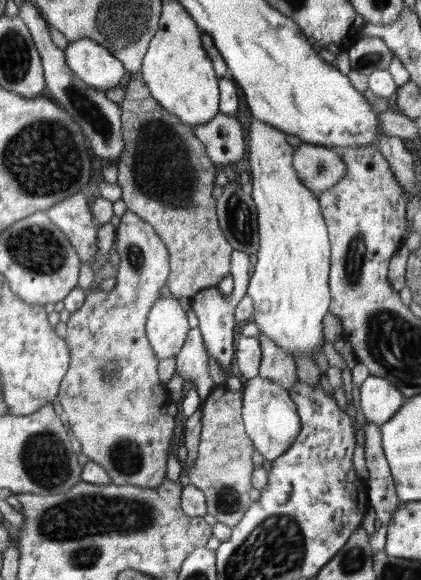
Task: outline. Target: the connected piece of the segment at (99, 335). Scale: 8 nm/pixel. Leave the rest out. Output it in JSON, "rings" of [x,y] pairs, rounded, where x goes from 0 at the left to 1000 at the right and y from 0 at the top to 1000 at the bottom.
{"rings":[[[309,362],[292,369],[276,391],[268,428],[285,445],[273,495],[259,503],[238,497],[204,503],[200,524],[171,538],[157,555],[159,574],[150,584],[166,603],[166,628],[133,693],[190,760],[195,781],[252,812],[266,834],[366,841],[394,826],[413,738],[420,724],[430,724],[397,714],[404,686],[378,653],[378,621],[347,576],[356,529],[394,505],[394,481],[404,474],[401,434],[366,391]]]}

